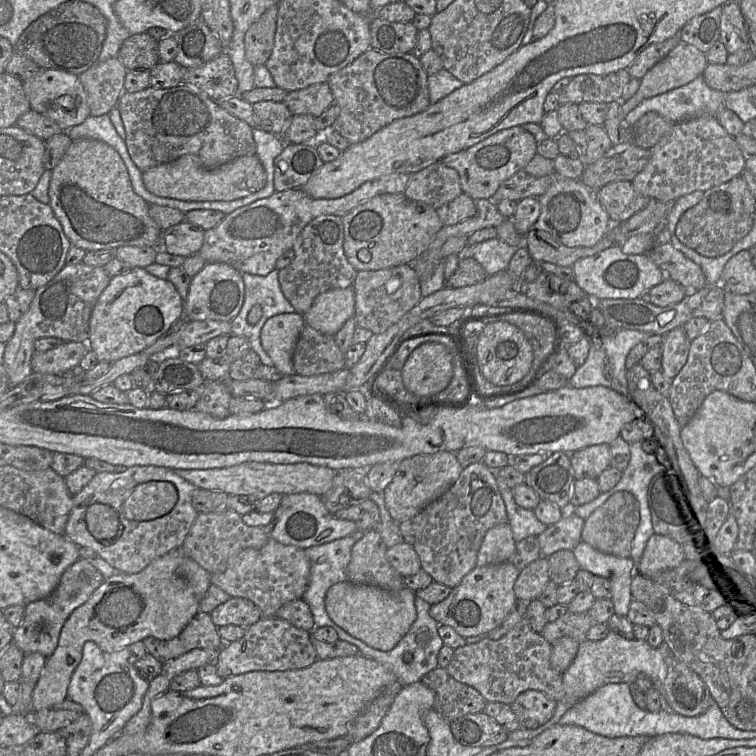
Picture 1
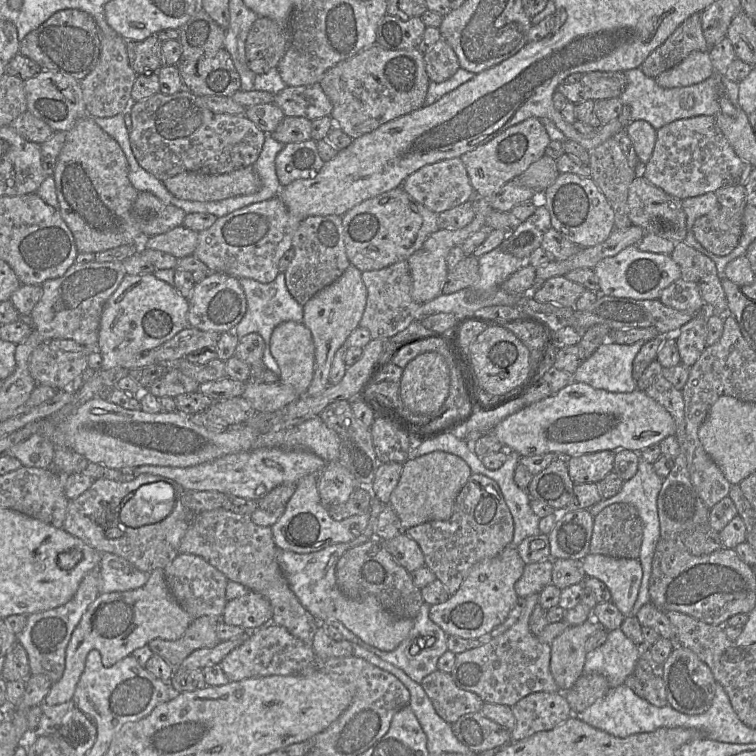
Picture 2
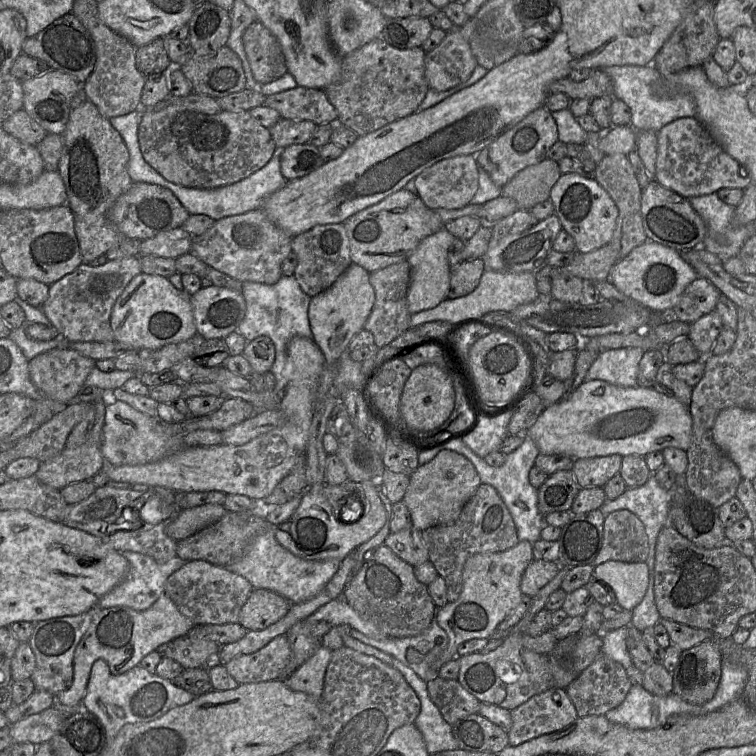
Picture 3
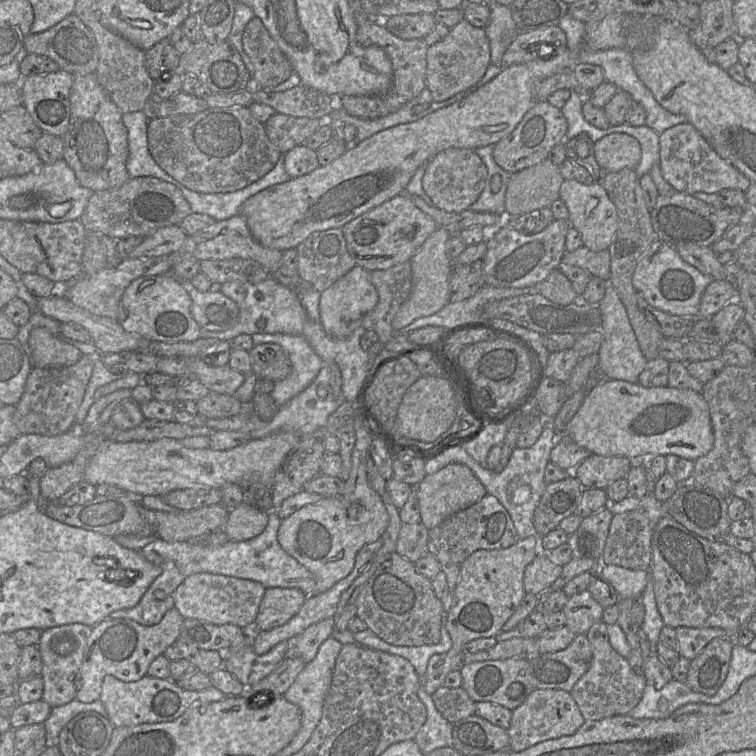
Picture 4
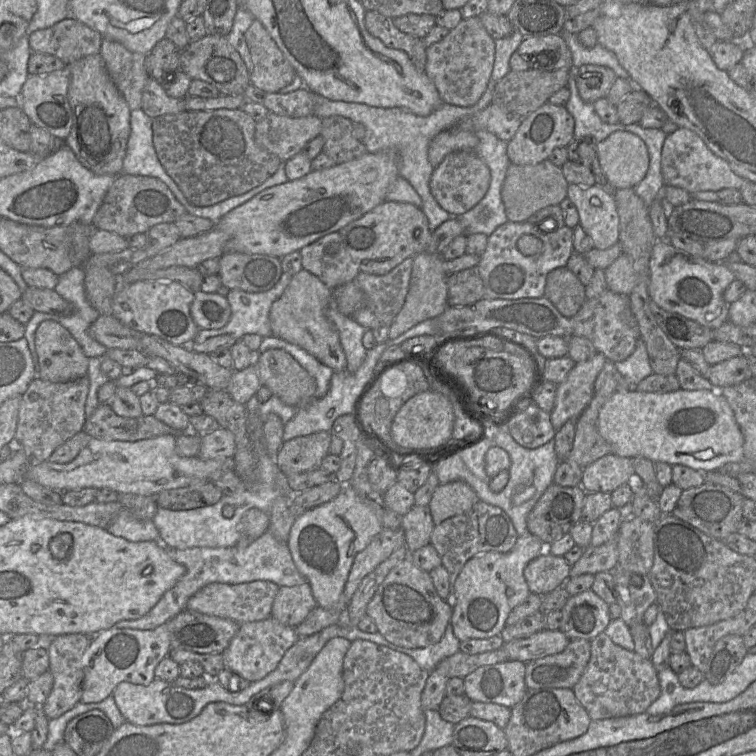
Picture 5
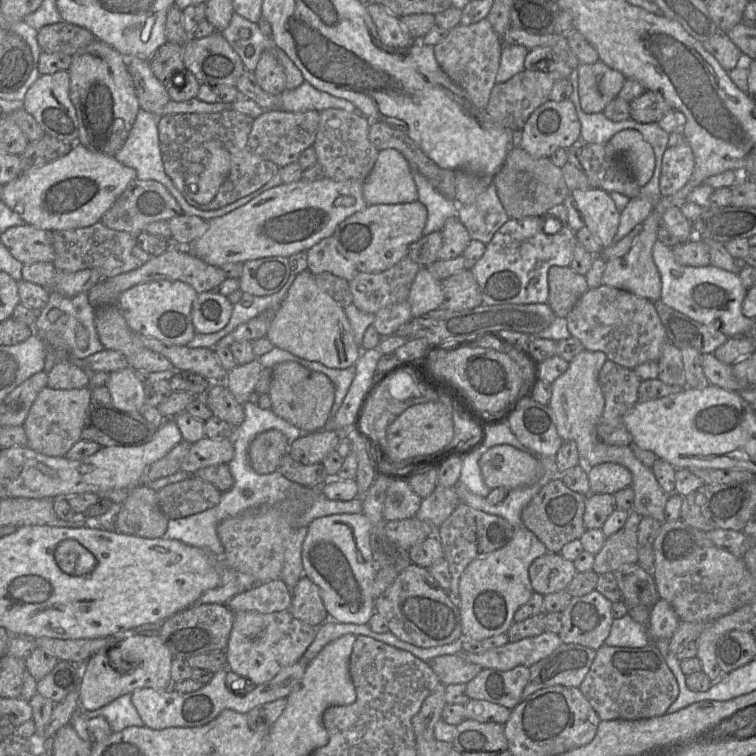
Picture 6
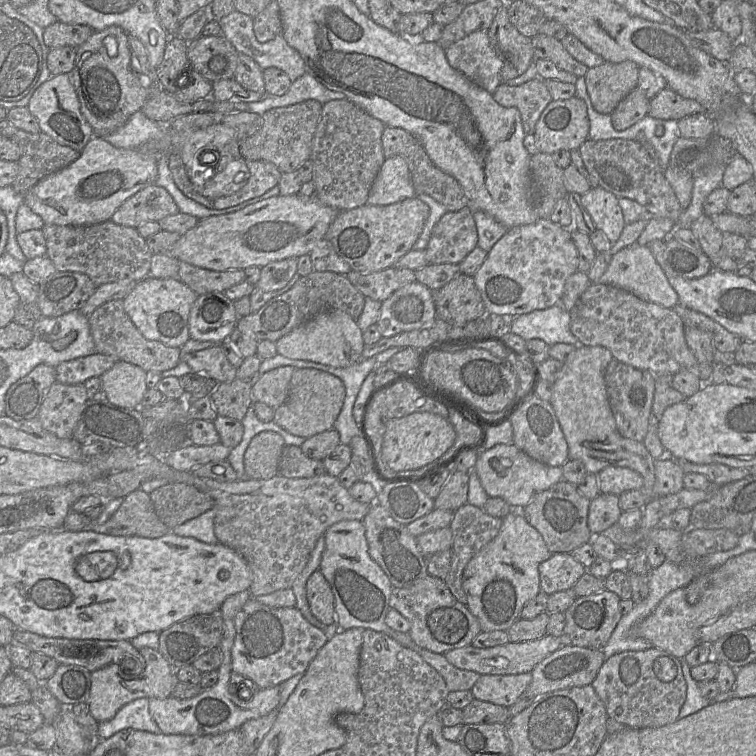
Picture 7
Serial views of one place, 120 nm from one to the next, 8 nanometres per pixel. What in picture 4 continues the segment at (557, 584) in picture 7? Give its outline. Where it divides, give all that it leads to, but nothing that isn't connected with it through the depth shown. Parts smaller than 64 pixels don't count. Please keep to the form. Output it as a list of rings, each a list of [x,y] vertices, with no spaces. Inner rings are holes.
[[[540,552],[524,570],[523,588],[528,594],[539,595],[562,573],[563,566],[554,563],[548,555]]]

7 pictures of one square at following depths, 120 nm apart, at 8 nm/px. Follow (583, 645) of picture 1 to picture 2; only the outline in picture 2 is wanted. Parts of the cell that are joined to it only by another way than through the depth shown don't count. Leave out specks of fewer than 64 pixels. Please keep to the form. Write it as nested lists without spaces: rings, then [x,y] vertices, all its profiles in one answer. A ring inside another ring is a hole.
[[[617,628],[608,631],[604,644],[586,653],[583,673],[602,674],[611,688],[616,688],[624,684],[626,678],[634,672],[642,655],[642,649]]]

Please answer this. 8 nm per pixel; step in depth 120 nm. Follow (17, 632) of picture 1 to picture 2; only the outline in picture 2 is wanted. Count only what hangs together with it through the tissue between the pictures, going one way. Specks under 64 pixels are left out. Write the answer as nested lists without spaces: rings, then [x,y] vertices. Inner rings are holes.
[[[100,564],[90,570],[79,584],[79,587],[67,603],[62,606],[28,615],[24,630],[17,635],[17,642],[25,648],[31,674],[43,674],[51,683],[63,675],[65,668],[65,651],[71,635],[89,605],[100,594]]]

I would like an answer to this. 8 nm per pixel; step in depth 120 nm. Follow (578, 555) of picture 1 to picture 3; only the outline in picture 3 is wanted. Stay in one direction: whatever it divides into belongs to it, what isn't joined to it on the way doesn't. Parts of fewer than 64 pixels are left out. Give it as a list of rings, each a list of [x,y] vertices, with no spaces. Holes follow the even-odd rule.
[[[609,560],[594,567],[593,578],[607,583],[615,593],[616,603],[624,610],[632,611],[646,593],[648,566],[645,562]]]

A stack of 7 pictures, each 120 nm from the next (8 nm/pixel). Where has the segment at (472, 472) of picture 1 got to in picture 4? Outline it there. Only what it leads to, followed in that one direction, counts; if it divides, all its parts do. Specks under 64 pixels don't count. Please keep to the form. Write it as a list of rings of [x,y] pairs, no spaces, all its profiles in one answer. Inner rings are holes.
[[[488,493],[479,502],[428,529],[428,552],[437,558],[441,571],[446,574],[452,605],[462,564],[473,552],[508,548],[518,540],[520,538],[510,514],[496,497]]]

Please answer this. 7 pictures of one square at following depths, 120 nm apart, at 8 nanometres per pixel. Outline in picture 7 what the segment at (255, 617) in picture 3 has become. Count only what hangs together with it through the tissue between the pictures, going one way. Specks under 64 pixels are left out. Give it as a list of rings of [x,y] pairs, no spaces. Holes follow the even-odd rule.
[[[316,570],[306,583],[306,597],[312,614],[326,625],[336,624],[335,598],[323,574]]]

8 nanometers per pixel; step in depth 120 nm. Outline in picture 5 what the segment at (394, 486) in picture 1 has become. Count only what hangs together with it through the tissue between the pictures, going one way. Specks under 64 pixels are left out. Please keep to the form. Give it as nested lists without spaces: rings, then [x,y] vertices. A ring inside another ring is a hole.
[[[464,481],[439,484],[429,502],[435,525],[471,509],[479,500],[473,488]]]

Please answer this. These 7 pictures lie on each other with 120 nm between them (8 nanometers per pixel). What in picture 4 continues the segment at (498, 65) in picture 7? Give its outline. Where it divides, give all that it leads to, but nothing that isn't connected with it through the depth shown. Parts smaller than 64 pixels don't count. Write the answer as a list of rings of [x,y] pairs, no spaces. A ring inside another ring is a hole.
[[[463,18],[442,41],[428,47],[426,88],[435,101],[447,100],[479,82],[490,64],[490,45],[485,29],[475,27]]]

